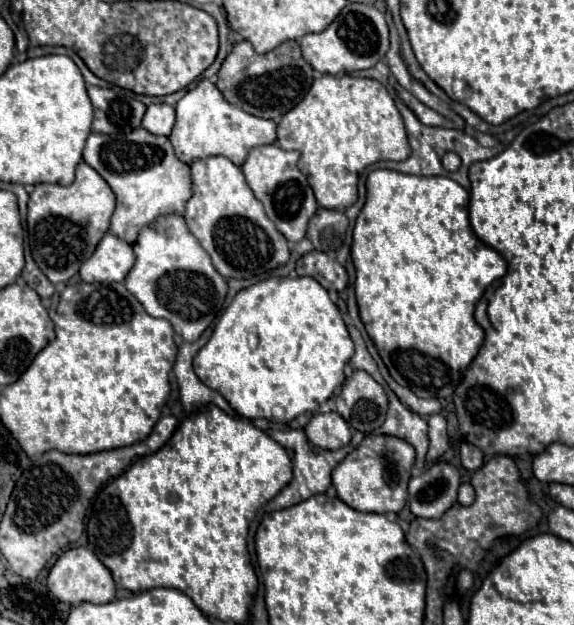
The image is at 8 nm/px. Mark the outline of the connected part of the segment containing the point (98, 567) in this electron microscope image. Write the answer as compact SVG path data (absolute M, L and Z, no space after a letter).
M72 547L68 551L64 551L58 561L52 565L50 573L48 573L48 589L52 591L52 595L56 595L60 601L64 603L82 603L82 601L90 601L90 603L110 603L114 601L114 581L110 571L98 561L98 557L86 549L86 547Z

